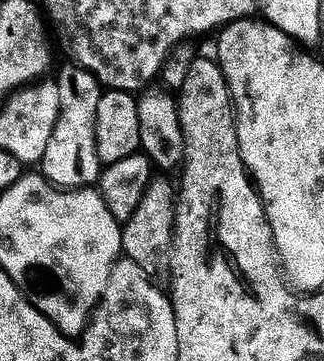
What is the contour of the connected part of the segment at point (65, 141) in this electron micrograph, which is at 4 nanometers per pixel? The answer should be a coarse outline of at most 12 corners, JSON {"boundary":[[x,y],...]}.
{"boundary":[[67,65],[61,113],[41,173],[62,191],[91,189],[97,153],[96,75]]}

